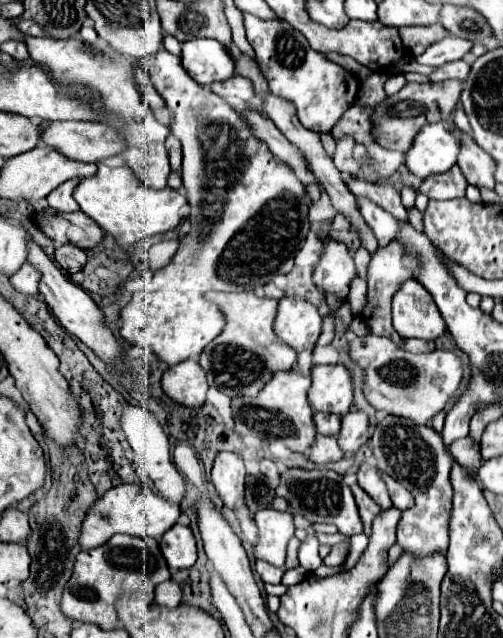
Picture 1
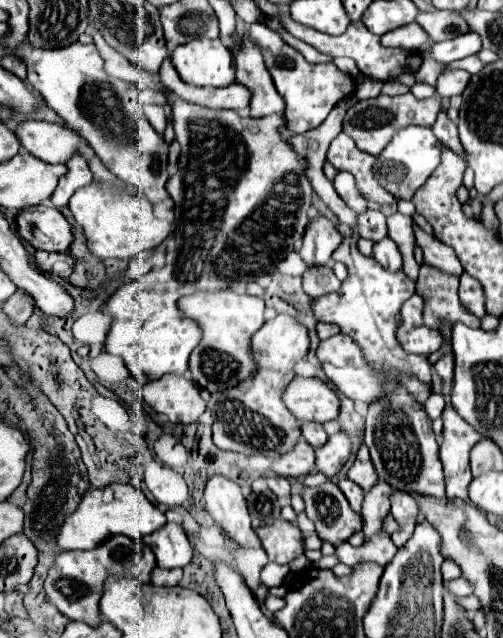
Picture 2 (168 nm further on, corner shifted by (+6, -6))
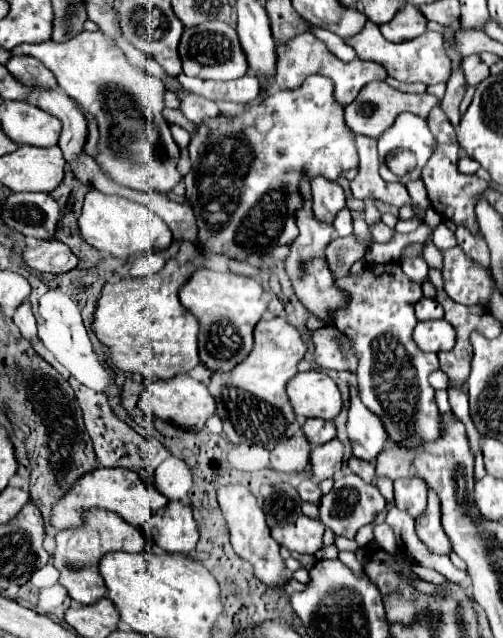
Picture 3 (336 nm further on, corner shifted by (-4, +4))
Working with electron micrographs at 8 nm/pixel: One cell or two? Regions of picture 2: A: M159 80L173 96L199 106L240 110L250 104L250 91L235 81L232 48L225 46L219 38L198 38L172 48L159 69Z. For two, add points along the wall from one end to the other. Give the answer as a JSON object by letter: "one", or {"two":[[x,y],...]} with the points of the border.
{"A":{"two":[[169,57],[174,70],[185,83],[199,86],[225,86],[234,81]]}}

